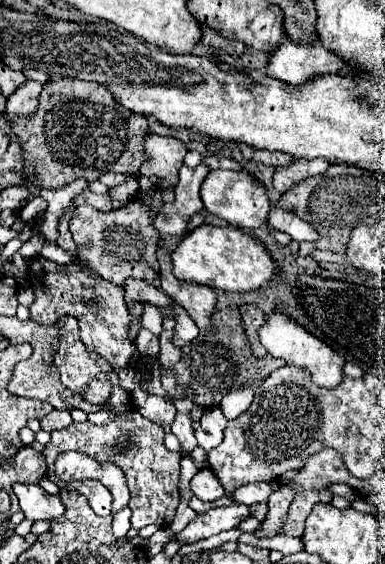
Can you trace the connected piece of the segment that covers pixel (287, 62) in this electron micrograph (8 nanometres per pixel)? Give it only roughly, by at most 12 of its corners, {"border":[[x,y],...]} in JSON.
{"border":[[290,41],[268,61],[266,75],[304,85],[340,73],[344,61],[324,49]]}

